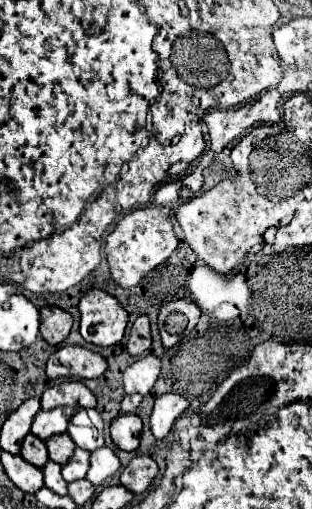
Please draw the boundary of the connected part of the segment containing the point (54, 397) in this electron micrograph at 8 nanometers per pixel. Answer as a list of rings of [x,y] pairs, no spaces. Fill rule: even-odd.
[[[62,382],[50,386],[42,394],[42,410],[52,410],[58,406],[72,406],[76,408],[96,408],[94,394],[82,382]]]

